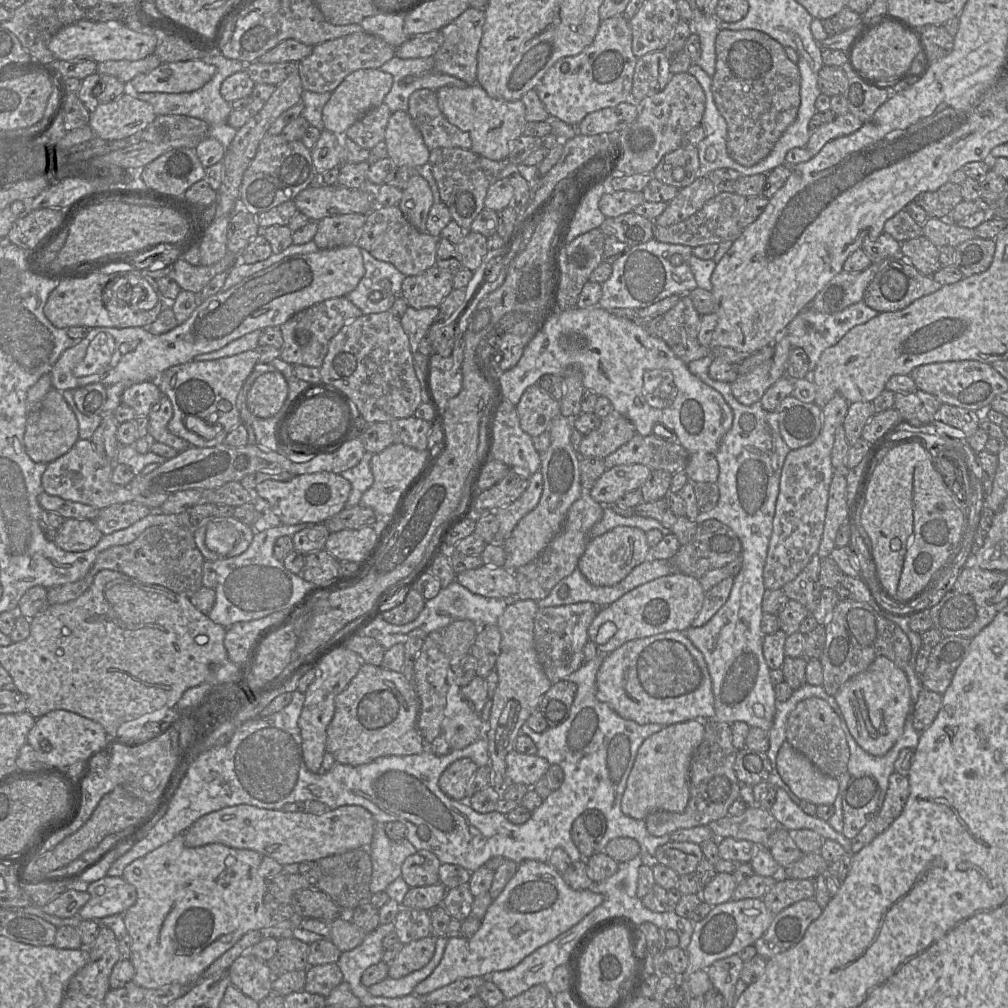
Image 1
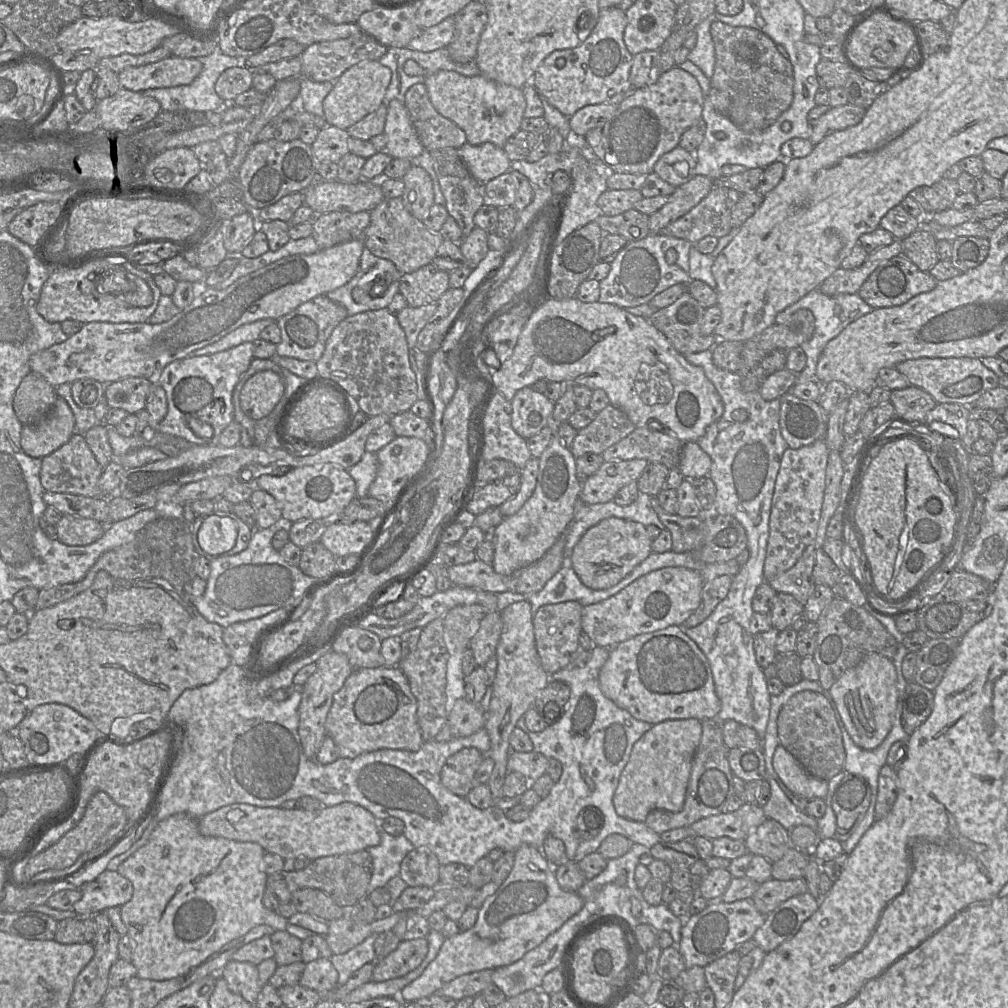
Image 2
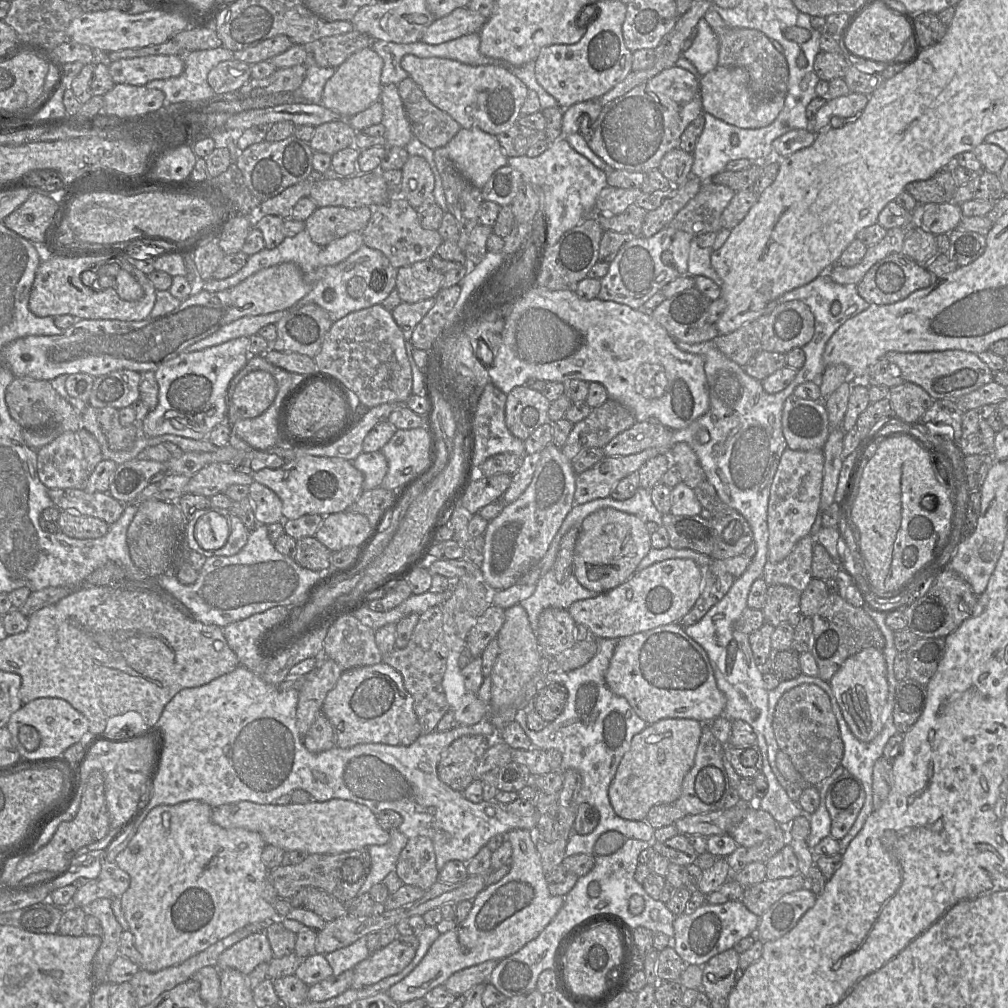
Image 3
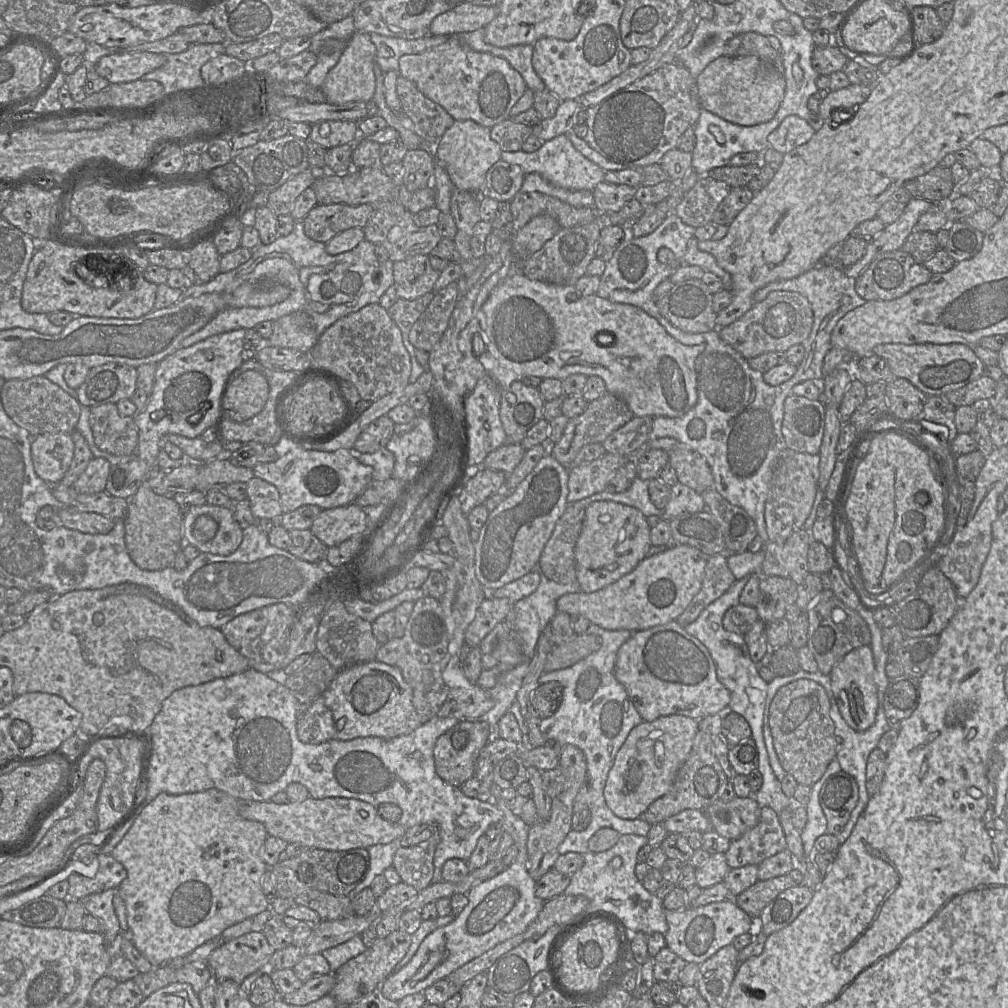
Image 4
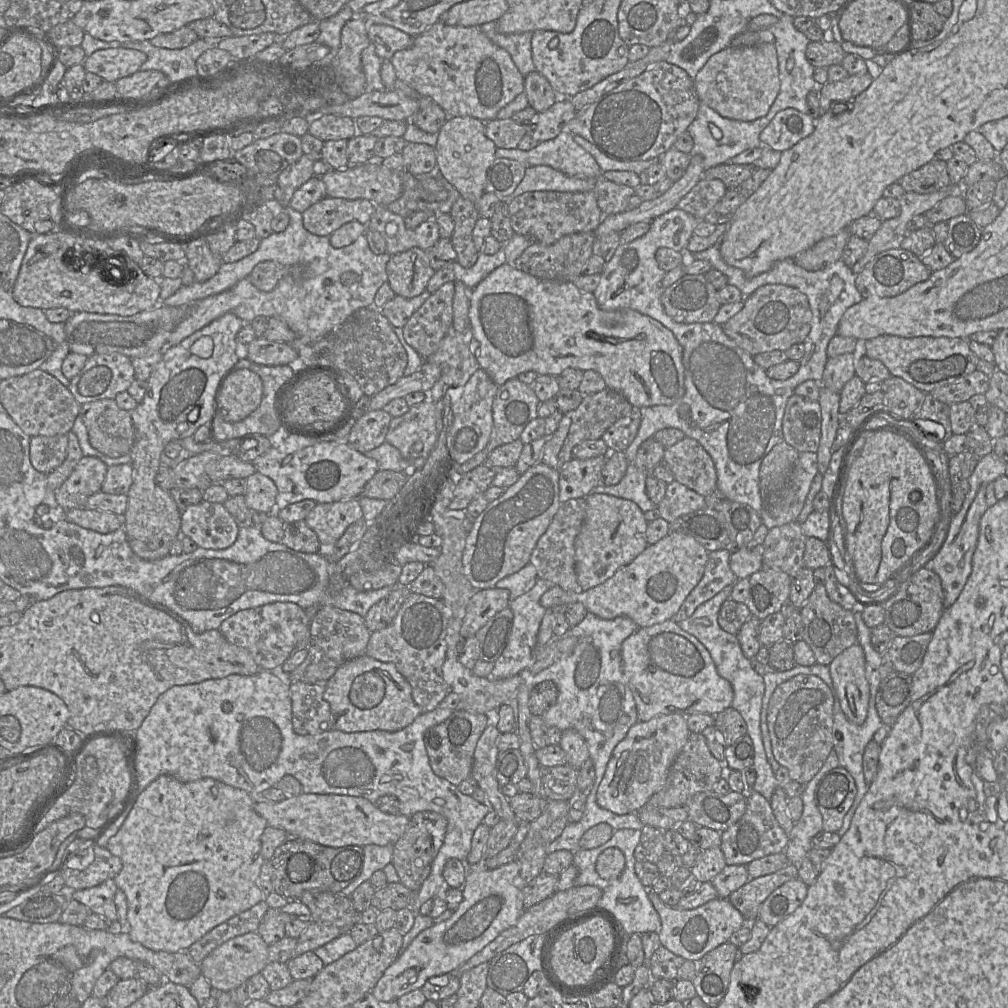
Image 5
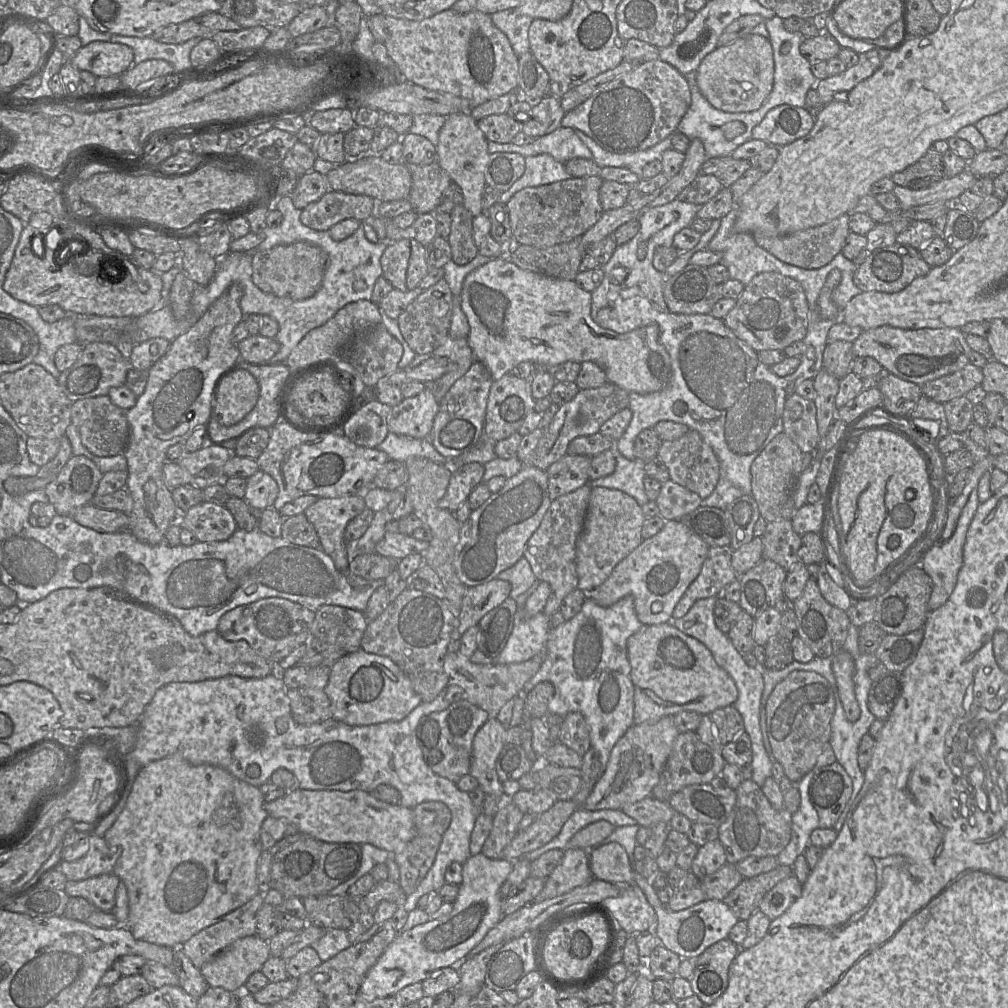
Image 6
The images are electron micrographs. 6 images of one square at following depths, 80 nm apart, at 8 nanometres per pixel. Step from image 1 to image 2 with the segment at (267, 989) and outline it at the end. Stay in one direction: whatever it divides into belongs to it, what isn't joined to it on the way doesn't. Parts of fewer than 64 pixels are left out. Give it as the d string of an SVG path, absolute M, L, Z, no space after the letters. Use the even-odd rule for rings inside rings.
M230 960L217 975L225 979L231 992L255 1006L263 986L259 982L256 965Z

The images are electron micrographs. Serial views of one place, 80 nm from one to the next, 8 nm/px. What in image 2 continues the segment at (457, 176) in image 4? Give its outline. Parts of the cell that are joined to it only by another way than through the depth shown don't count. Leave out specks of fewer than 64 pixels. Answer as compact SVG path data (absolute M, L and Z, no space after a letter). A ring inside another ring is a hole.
M466 142L457 151L471 175L483 184L511 169L511 160L503 148L492 143L471 145Z

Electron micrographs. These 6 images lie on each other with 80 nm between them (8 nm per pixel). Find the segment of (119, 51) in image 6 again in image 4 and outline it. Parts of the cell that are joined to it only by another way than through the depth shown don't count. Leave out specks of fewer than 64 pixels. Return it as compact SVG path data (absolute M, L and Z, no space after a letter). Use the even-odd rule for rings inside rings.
M111 52L95 65L98 75L112 83L132 82L166 62L165 54L152 52Z

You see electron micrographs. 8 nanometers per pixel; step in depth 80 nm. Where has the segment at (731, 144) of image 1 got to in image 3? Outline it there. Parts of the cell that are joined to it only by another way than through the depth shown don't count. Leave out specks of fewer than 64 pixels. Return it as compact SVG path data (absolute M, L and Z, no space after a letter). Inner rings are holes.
M712 7L705 13L704 19L719 40L718 66L744 68L750 75L752 92L760 99L771 99L776 95L786 96L789 80L788 63L769 37L756 29L729 26Z

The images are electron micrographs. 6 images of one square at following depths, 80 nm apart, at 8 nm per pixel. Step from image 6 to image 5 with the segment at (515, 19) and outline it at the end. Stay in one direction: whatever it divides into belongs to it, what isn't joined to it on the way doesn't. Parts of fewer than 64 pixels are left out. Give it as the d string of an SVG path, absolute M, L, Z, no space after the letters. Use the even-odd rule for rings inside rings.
M496 21L482 24L479 29L497 46L505 49L525 77L536 71L532 60L531 40L533 32L502 34L496 30Z

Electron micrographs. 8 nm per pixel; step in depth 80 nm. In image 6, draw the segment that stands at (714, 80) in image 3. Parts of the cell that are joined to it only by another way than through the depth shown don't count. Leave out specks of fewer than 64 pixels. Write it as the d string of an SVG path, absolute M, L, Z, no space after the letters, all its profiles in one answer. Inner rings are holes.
M750 33L717 47L699 65L696 82L702 95L718 110L728 113L758 110L770 95L774 84L774 56L770 40Z

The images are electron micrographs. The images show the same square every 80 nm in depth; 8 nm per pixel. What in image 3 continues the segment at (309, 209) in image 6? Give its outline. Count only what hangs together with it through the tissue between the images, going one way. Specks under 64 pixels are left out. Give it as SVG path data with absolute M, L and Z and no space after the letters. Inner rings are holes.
M318 207L305 221L312 241L325 247L350 232L362 232L371 216L370 207Z

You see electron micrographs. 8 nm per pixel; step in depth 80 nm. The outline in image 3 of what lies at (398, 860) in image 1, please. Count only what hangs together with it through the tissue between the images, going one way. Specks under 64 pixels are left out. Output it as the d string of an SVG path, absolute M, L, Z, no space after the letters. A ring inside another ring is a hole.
M389 830L389 833L388 843L366 848L371 857L370 872L358 895L369 892L373 885L383 882L391 871L396 871L399 855L409 838L399 830Z

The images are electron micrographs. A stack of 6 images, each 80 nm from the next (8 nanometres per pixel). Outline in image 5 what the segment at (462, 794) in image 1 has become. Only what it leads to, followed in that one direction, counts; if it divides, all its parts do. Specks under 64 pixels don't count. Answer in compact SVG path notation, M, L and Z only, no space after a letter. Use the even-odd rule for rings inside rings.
M454 710L444 722L430 728L424 741L433 772L456 787L471 777L477 742L489 724L490 718L486 714Z

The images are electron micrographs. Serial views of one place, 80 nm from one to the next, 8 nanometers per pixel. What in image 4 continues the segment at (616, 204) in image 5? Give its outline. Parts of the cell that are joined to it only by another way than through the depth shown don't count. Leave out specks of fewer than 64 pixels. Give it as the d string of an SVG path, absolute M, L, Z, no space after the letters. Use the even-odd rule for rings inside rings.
M606 181L596 185L593 192L594 208L599 214L612 214L635 198L637 188L625 184L613 184Z

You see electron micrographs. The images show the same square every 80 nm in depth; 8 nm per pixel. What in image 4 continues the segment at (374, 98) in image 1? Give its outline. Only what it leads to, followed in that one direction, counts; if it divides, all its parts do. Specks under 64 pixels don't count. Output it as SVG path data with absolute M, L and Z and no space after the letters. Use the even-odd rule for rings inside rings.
M355 31L348 40L337 64L328 72L322 85L322 91L327 103L340 105L348 102L368 102L373 99L376 88L374 64L376 47L370 39L370 34Z

